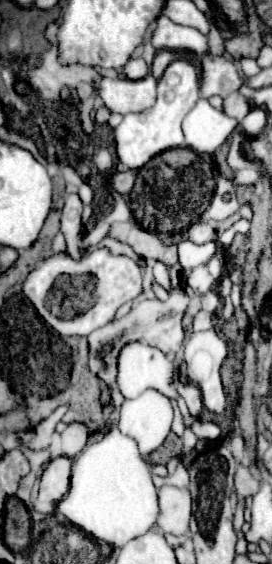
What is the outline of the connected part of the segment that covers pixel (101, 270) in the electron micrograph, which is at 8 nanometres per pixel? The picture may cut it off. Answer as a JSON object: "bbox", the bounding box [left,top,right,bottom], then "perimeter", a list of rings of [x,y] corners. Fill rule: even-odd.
{"bbox":[22,247,142,337],"perimeter":[[[106,247],[85,251],[78,261],[66,251],[58,251],[36,263],[36,267],[26,277],[22,291],[32,301],[42,319],[60,335],[86,337],[90,331],[112,321],[116,311],[126,301],[132,301],[140,295],[142,271],[136,261],[126,255],[112,255]]]}

